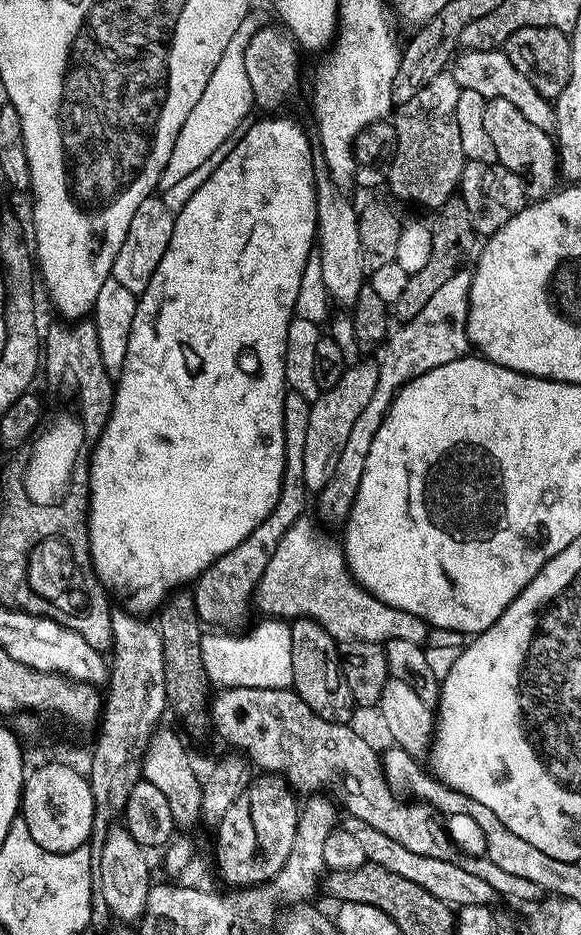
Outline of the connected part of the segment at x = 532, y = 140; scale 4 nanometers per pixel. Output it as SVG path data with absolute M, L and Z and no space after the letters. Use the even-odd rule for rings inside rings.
M489 100L485 106L485 128L490 134L497 150L497 158L502 166L514 170L524 183L524 189L529 201L542 200L557 191L558 157L556 155L555 139L546 130L538 130L514 102L506 100Z

